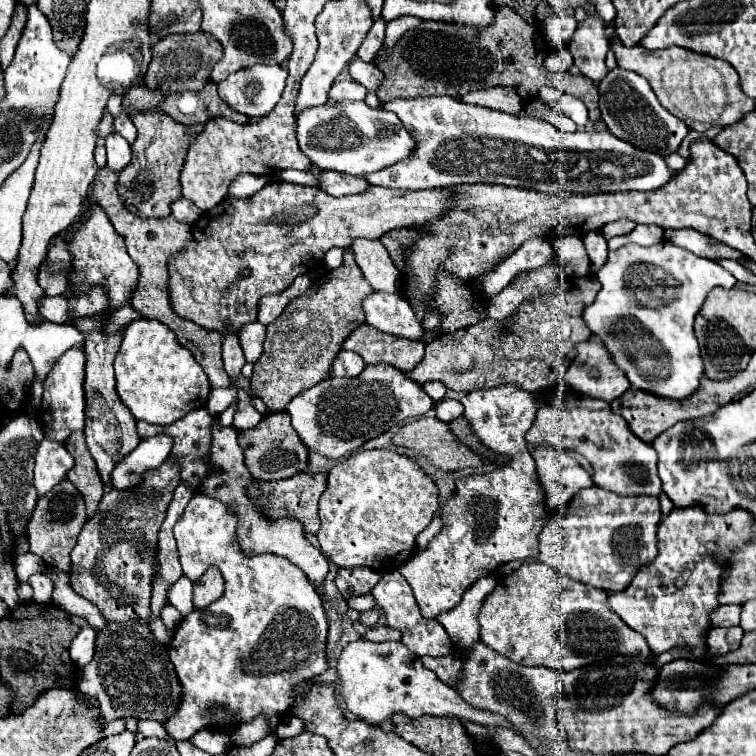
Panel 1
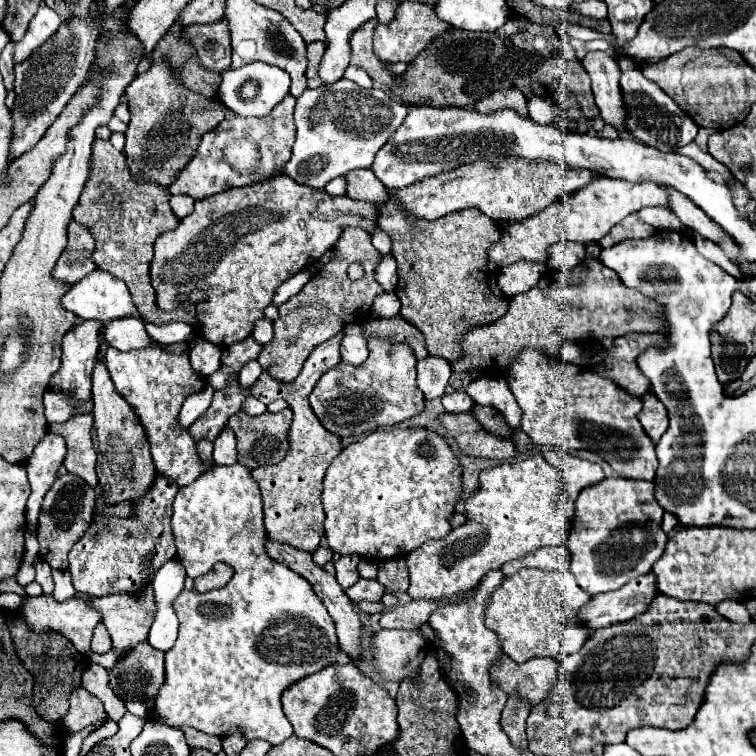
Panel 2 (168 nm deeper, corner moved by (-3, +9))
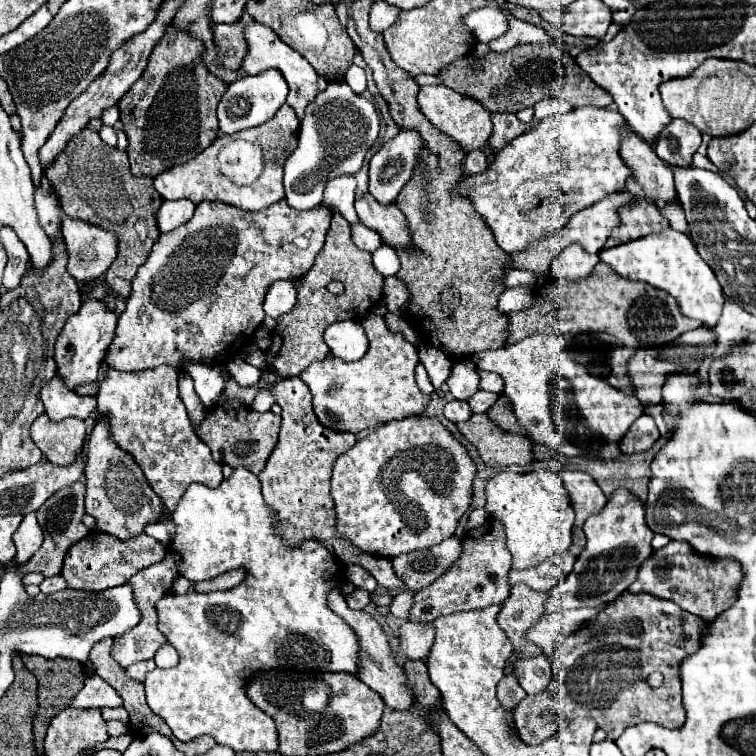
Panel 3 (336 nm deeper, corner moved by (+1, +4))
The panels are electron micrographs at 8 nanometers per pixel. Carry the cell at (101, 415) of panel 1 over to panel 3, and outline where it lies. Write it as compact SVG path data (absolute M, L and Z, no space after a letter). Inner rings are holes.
M98 417L86 445L86 513L94 515L96 531L130 539L144 531L146 523L156 523L164 511L162 501L152 491L140 465L124 451L110 433L110 421Z

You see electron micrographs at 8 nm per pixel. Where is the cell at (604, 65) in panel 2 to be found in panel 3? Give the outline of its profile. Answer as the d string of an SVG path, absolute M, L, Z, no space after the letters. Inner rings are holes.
M628 123L620 129L620 157L632 171L632 177L642 187L648 199L654 199L658 207L676 203L676 189L672 179L672 169L656 157L652 145L636 135Z

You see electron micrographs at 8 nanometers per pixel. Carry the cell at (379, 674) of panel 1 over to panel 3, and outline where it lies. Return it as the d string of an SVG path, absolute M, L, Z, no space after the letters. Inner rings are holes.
M406 621L400 627L400 649L406 659L422 659L428 657L434 641L434 627L432 623L410 623Z

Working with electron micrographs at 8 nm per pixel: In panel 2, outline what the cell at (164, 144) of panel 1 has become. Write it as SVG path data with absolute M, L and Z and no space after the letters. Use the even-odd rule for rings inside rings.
M168 60L154 62L144 74L138 74L128 84L126 98L130 108L124 146L128 166L136 180L156 180L162 188L168 188L178 170L194 158L202 134L226 118L226 106L220 100L204 98L182 86L180 76L174 74Z

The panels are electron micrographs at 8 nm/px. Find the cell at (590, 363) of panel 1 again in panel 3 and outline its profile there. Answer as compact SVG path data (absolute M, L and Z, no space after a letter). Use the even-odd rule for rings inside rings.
M698 327L694 331L688 331L688 333L680 335L680 339L674 341L674 343L668 343L664 347L650 347L650 349L646 349L646 353L634 355L630 359L628 377L630 377L630 383L632 383L634 395L640 399L640 403L644 407L662 403L660 389L664 385L664 375L668 371L698 371L700 361L704 357L704 347L710 345L710 343L714 343L714 333L704 331L704 327Z

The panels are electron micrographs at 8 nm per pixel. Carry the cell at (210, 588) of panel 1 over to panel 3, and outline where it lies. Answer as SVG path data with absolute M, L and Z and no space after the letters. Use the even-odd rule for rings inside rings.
M234 569L234 571L226 571L214 579L208 581L200 581L194 585L196 593L210 593L210 591L224 591L224 589L232 589L236 587L242 579L244 579L244 571L242 569Z

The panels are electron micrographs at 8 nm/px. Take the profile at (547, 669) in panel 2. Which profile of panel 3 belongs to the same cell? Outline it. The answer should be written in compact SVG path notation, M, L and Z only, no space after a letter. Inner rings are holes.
M546 655L528 657L528 659L522 659L522 661L516 661L514 663L514 671L518 675L520 687L528 695L542 693L548 687L550 679L552 679L552 669L550 669L550 663L548 663Z

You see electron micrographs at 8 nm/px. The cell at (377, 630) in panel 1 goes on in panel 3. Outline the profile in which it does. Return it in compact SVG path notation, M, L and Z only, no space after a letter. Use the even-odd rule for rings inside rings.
M488 519L482 527L468 531L464 539L464 551L460 561L456 561L440 579L436 579L432 585L424 587L414 595L414 605L408 613L408 621L412 623L430 623L436 617L470 611L470 609L482 609L492 603L502 603L508 597L510 585L506 581L506 575L510 571L510 551L506 549L504 529L496 519Z

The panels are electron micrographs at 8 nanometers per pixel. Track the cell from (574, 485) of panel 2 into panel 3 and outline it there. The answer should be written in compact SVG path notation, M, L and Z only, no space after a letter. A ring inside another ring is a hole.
M564 469L560 473L560 477L562 477L562 481L564 481L566 489L568 489L568 495L570 495L574 513L576 513L574 527L578 531L582 531L582 525L588 519L588 515L592 515L592 513L596 513L596 511L600 511L604 507L606 495L598 487L598 483L584 471Z

